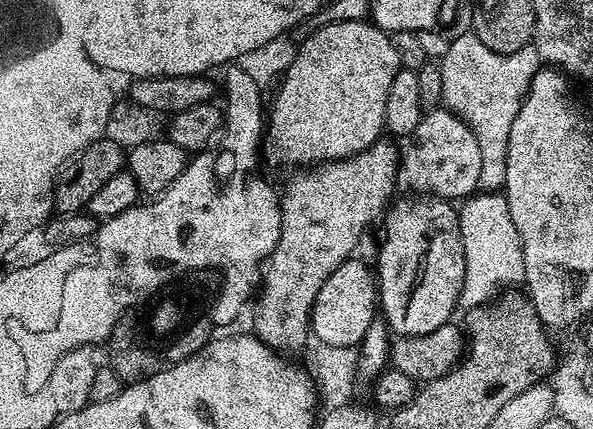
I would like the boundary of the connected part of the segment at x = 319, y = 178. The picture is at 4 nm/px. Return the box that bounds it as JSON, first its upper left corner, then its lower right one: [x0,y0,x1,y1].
[254,141,400,355]

